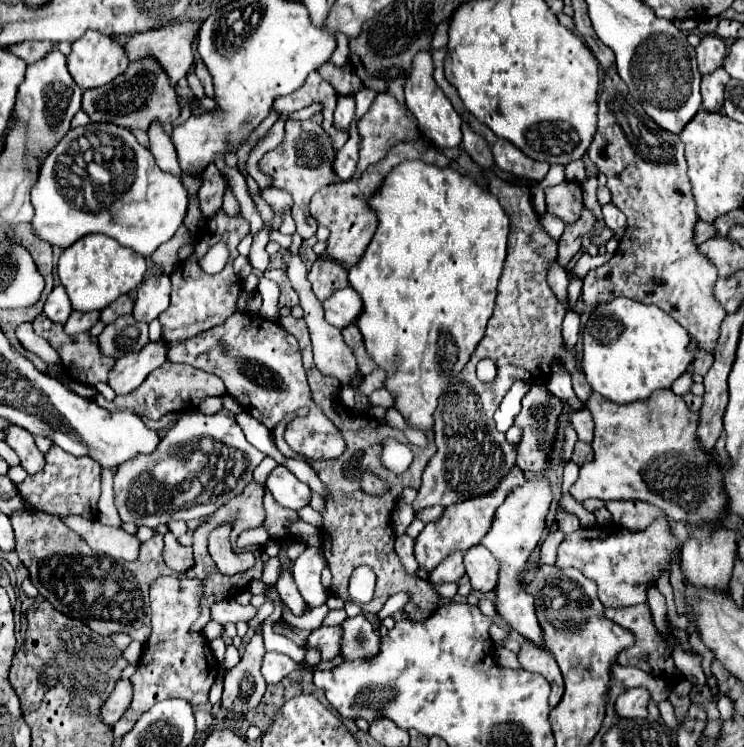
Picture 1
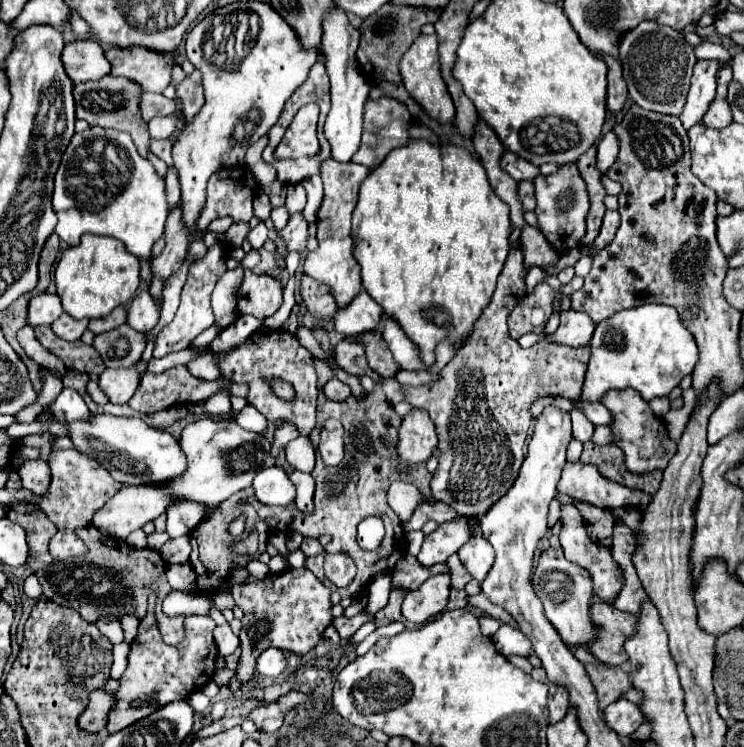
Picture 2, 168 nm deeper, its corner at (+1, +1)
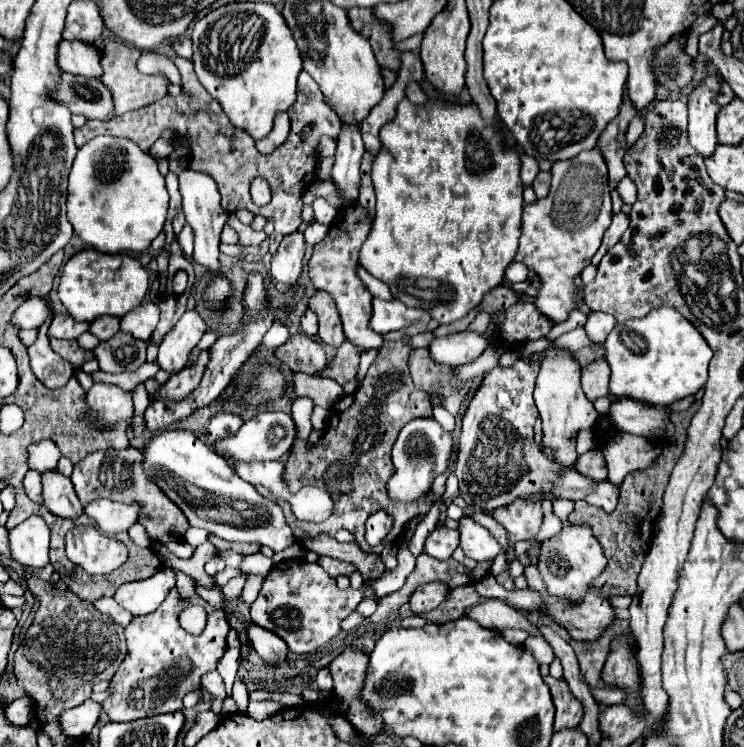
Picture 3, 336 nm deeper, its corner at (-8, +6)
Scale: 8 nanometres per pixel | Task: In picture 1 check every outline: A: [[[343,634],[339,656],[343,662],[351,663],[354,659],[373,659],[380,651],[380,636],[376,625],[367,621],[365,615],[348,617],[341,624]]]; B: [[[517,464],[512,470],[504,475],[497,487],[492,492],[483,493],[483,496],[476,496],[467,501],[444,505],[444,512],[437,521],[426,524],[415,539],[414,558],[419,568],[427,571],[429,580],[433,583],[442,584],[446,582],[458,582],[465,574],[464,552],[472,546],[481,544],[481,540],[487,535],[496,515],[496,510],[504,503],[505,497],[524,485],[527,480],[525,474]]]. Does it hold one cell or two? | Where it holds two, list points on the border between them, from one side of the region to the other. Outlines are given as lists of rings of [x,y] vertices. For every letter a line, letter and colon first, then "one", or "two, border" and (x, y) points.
A: one
B: two, border (463, 552), (455, 551), (450, 553), (428, 573)

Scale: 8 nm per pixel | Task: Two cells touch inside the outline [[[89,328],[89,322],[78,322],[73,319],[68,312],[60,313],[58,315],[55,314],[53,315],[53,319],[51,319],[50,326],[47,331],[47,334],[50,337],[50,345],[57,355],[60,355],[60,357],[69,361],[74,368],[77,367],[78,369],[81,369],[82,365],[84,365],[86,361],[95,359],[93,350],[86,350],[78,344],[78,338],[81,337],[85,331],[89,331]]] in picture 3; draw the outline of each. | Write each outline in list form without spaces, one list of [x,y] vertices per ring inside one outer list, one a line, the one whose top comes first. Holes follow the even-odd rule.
[[[68,312],[53,315],[47,334],[58,339],[78,340],[85,331],[89,331],[89,322],[78,322]]]
[[[49,338],[50,345],[54,352],[60,357],[69,361],[74,368],[81,369],[86,361],[95,359],[93,350],[86,350],[78,344],[78,340]]]

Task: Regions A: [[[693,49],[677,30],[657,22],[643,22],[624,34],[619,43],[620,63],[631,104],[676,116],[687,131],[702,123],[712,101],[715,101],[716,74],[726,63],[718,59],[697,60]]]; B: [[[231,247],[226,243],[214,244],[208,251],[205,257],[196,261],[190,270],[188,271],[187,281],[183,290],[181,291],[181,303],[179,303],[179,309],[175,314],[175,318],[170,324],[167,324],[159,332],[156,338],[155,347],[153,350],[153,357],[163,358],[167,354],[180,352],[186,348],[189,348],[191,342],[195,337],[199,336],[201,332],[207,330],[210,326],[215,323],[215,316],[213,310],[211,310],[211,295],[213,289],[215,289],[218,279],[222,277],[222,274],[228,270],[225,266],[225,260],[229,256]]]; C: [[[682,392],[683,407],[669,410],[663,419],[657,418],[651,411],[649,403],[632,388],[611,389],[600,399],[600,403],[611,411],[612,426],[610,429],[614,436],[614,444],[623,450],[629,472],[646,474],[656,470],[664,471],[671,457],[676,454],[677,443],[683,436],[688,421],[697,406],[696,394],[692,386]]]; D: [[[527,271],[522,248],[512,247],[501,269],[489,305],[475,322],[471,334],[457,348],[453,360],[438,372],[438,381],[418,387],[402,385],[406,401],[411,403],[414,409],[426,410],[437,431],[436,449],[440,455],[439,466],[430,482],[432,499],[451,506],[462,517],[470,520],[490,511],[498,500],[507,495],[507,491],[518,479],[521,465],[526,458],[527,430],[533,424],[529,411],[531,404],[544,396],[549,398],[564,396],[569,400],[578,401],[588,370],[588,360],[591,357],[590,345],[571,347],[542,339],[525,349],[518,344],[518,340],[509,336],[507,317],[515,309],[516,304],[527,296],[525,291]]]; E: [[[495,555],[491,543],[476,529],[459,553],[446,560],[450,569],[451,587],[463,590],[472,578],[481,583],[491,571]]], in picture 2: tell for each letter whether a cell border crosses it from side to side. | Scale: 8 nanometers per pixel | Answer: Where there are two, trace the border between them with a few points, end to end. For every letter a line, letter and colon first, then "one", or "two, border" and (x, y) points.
A: two, border (698, 60), (694, 64), (688, 91), (678, 116)
B: one
C: two, border (663, 419), (666, 434), (676, 444)
D: one
E: two, border (458, 553), (461, 564), (472, 577)

